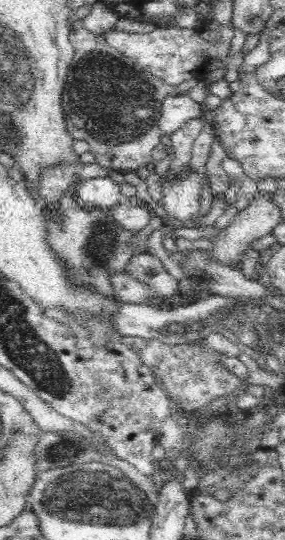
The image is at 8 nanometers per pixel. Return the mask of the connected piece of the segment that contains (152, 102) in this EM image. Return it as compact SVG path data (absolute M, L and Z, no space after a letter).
M79 20L71 24L70 42L74 49L74 58L68 69L64 86L62 108L65 128L74 140L85 140L89 144L89 151L96 158L97 164L108 172L118 172L124 175L127 172L137 173L139 168L150 162L151 150L159 144L164 134L159 128L159 118L162 104L170 92L186 93L197 86L195 80L181 82L181 85L167 86L165 82L151 75L148 70L132 62L123 53L107 45L105 34L95 35L85 30Z

